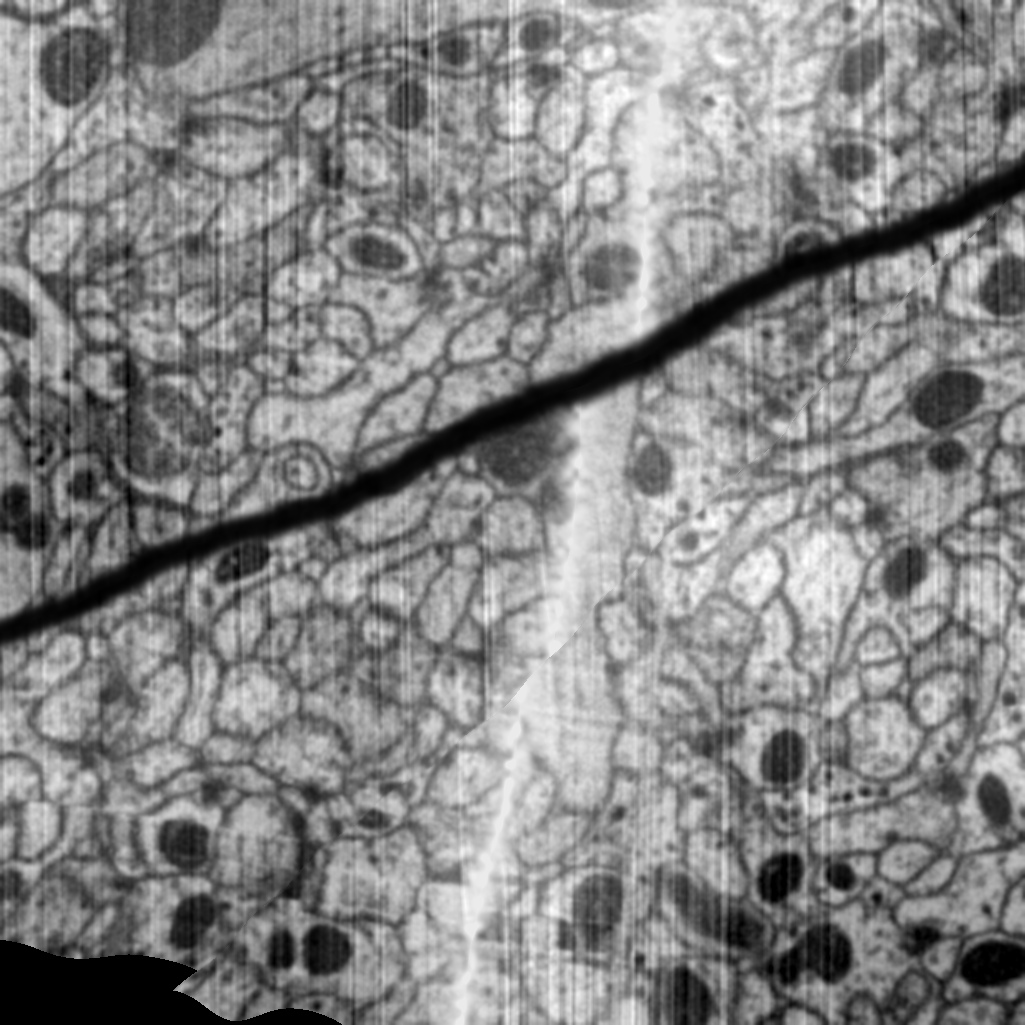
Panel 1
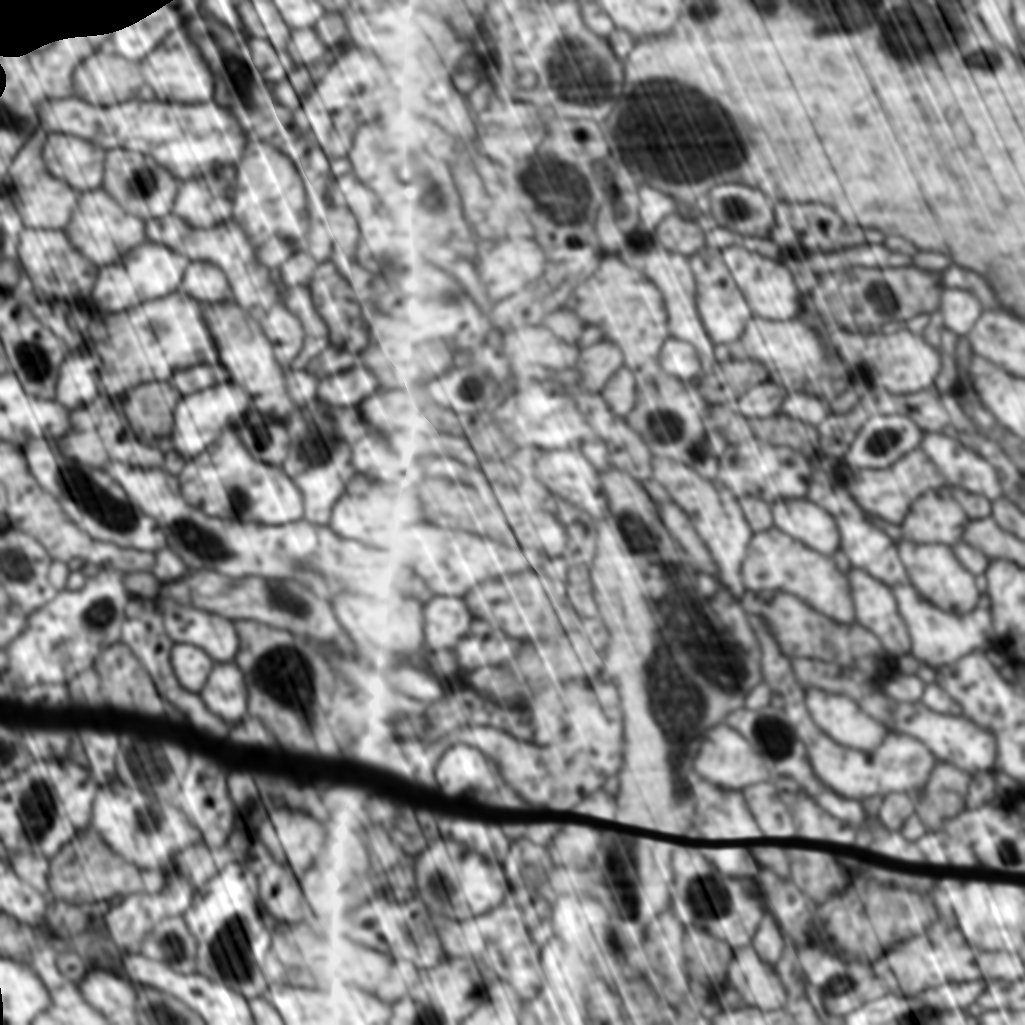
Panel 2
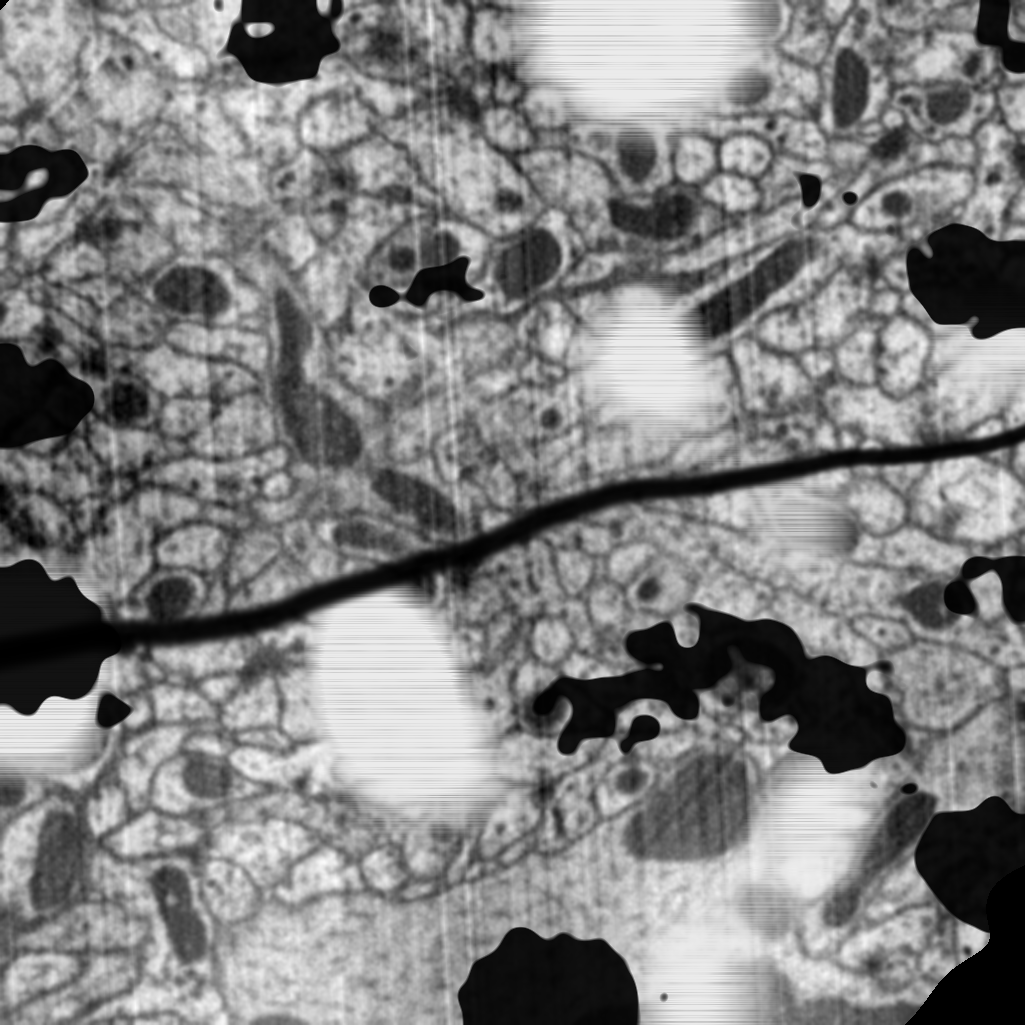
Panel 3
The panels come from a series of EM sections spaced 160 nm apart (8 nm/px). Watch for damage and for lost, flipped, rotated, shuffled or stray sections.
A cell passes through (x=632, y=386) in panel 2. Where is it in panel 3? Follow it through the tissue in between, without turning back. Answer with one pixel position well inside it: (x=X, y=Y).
(x=573, y=571)

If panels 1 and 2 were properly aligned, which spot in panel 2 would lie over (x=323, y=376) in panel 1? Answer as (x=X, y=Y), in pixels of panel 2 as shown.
(x=948, y=571)

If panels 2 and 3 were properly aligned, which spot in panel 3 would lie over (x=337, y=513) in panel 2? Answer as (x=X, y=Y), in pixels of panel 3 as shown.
(x=741, y=367)

